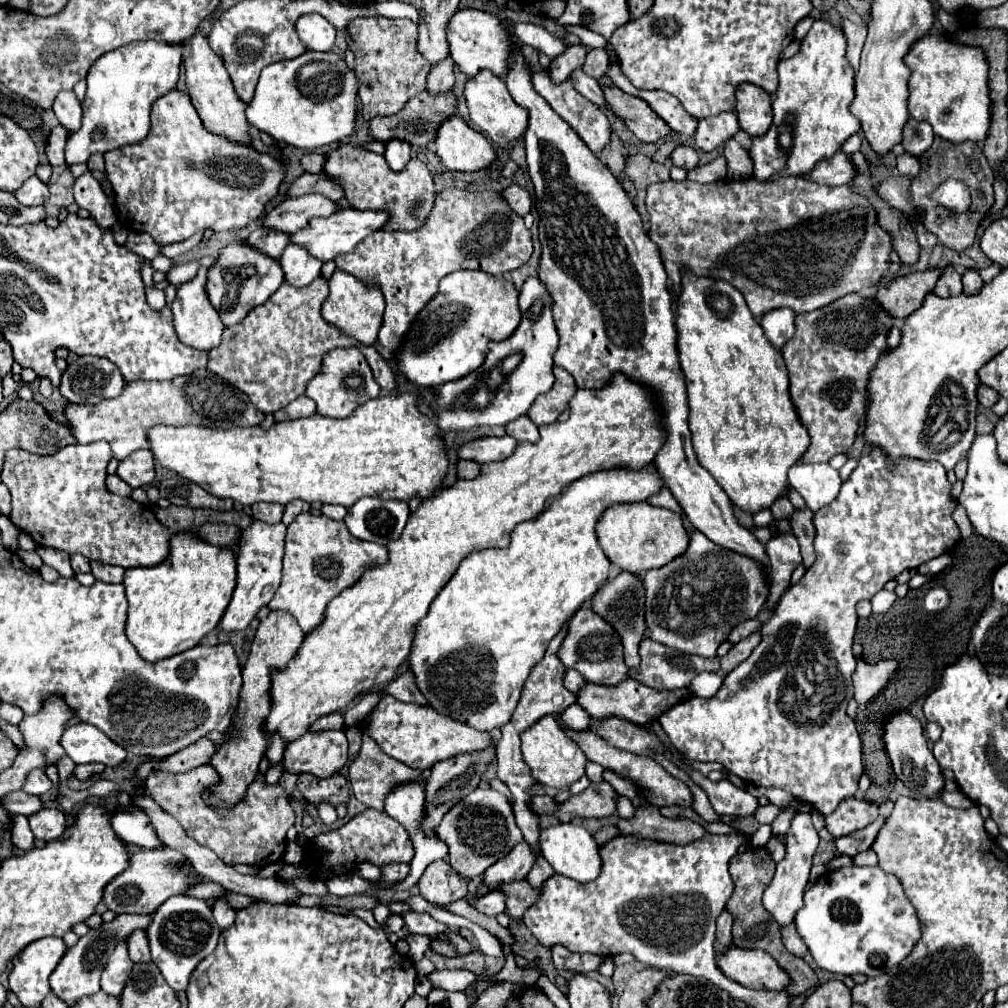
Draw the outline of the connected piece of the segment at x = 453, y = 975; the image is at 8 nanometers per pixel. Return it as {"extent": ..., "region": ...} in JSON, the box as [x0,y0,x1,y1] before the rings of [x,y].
{"extent":[427,970,475,992],"region":[[[445,970],[433,972],[427,976],[435,988],[443,988],[449,992],[463,992],[467,986],[475,982],[475,974],[469,970]]]}

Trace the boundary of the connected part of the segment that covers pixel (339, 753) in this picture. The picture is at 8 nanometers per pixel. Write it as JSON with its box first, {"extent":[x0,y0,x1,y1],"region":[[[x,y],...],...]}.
{"extent":[283,730,347,778],"region":[[[331,730],[323,734],[307,732],[305,738],[291,742],[285,748],[283,770],[289,774],[315,774],[317,778],[329,778],[337,774],[347,762],[347,738],[345,732]]]}

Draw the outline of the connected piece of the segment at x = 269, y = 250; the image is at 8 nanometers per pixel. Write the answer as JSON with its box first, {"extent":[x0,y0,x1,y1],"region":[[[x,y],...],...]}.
{"extent":[245,228,289,258],"region":[[[257,228],[253,230],[247,238],[245,238],[245,244],[255,248],[257,252],[269,256],[269,258],[279,258],[279,254],[283,252],[283,248],[289,244],[287,242],[287,236],[289,234],[279,234],[275,230],[263,230],[263,228]]]}

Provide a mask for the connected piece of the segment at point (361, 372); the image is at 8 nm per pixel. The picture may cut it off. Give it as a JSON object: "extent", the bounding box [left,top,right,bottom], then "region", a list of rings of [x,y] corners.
{"extent":[307,348,381,418],"region":[[[335,348],[323,356],[321,372],[307,384],[307,396],[315,400],[317,414],[329,418],[347,418],[353,410],[381,394],[381,388],[373,380],[371,368],[357,348]]]}

